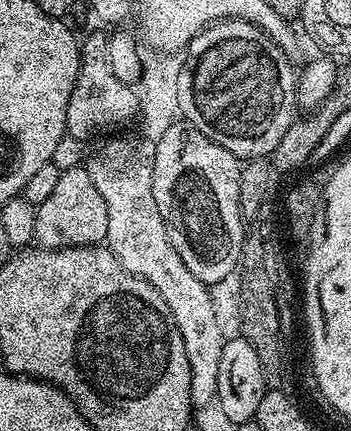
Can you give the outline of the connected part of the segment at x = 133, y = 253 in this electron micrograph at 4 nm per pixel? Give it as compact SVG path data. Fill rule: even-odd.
M116 137L104 140L91 155L86 158L85 168L97 186L101 199L105 199L105 211L109 211L109 231L107 232L106 248L125 267L125 271L135 273L145 283L149 283L165 299L169 311L175 320L177 331L181 331L181 339L185 343L185 355L189 357L191 368L191 404L199 405L212 404L215 401L217 391L217 370L221 368L221 351L225 338L217 333L215 321L220 316L214 309L211 302L212 290L204 285L185 263L181 263L181 255L169 243L169 235L165 223L161 219L161 211L157 211L157 199L153 199L153 163L156 162L156 140L147 137Z

